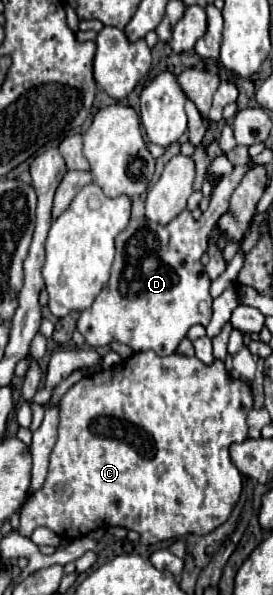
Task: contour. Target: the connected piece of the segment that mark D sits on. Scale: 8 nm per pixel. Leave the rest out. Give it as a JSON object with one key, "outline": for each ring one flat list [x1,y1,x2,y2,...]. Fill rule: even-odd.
{"outline":[[248,163,244,167,234,167,230,175,220,179,208,209,198,221,192,219,190,211,182,211,166,227,144,217,130,221,116,239,116,259,112,263,108,285,94,299,92,307,82,311,78,319,78,331,86,337,90,347,120,341,130,345,136,353,150,349,158,355,172,355,192,325,208,325,212,317,210,279,200,257,208,249,212,227,228,209,232,191,250,167,254,165]]}

